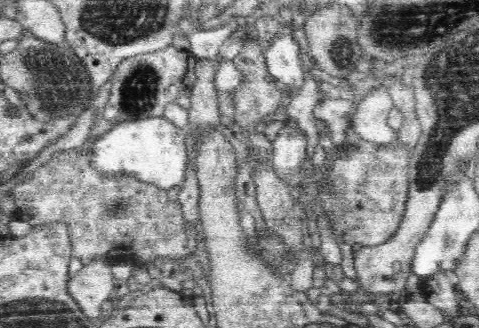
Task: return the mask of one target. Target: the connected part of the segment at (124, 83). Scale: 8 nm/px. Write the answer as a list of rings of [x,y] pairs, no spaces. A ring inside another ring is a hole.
[[[173,45],[121,60],[110,80],[110,99],[106,103],[102,117],[112,121],[111,124],[133,119],[161,117],[167,104],[174,102],[180,93],[191,94],[193,79],[195,79],[193,63],[191,53],[179,51]]]

